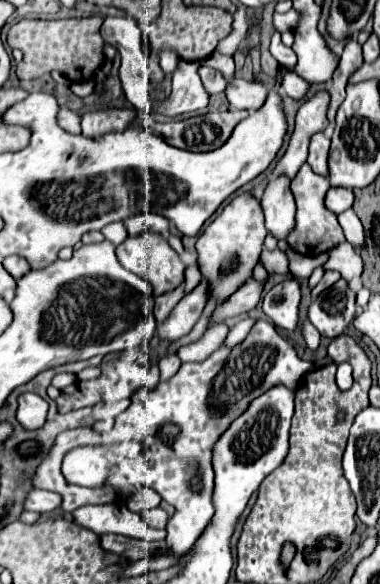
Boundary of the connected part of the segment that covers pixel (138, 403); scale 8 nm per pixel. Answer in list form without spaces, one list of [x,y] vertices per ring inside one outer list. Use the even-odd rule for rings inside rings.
[[[258,320],[254,324],[254,328],[250,330],[248,338],[244,342],[240,342],[238,346],[234,346],[234,348],[224,348],[222,346],[202,362],[182,364],[176,376],[172,376],[168,382],[160,382],[154,390],[148,390],[145,387],[140,388],[130,398],[132,404],[126,408],[126,412],[122,412],[116,418],[113,428],[108,433],[99,434],[88,426],[82,426],[82,428],[76,428],[76,430],[70,430],[70,432],[62,432],[54,440],[54,446],[50,448],[50,452],[36,466],[36,470],[32,474],[32,486],[44,490],[46,482],[64,480],[64,474],[60,472],[62,458],[68,450],[72,450],[76,446],[118,444],[116,466],[110,470],[106,486],[102,486],[102,488],[84,488],[84,486],[76,486],[76,484],[70,484],[70,482],[50,482],[50,492],[58,492],[62,496],[60,508],[64,512],[72,512],[72,510],[76,510],[80,506],[86,506],[86,504],[112,502],[114,500],[114,486],[110,484],[110,481],[128,481],[127,487],[125,487],[127,497],[131,496],[137,490],[136,488],[142,486],[142,484],[150,486],[162,496],[162,500],[168,501],[168,504],[172,504],[176,508],[174,516],[166,524],[166,532],[168,532],[166,544],[168,544],[170,554],[182,556],[190,550],[190,544],[194,544],[198,540],[198,536],[202,534],[202,530],[206,528],[206,524],[210,522],[210,518],[214,514],[214,506],[212,506],[214,470],[212,470],[212,460],[210,460],[212,458],[212,444],[230,426],[230,422],[234,418],[238,418],[248,408],[248,404],[254,398],[258,398],[260,394],[264,394],[266,390],[270,390],[278,384],[284,384],[286,388],[298,388],[302,376],[312,370],[310,364],[312,362],[306,362],[306,360],[298,358],[292,344],[286,342],[278,334],[272,322]]]

